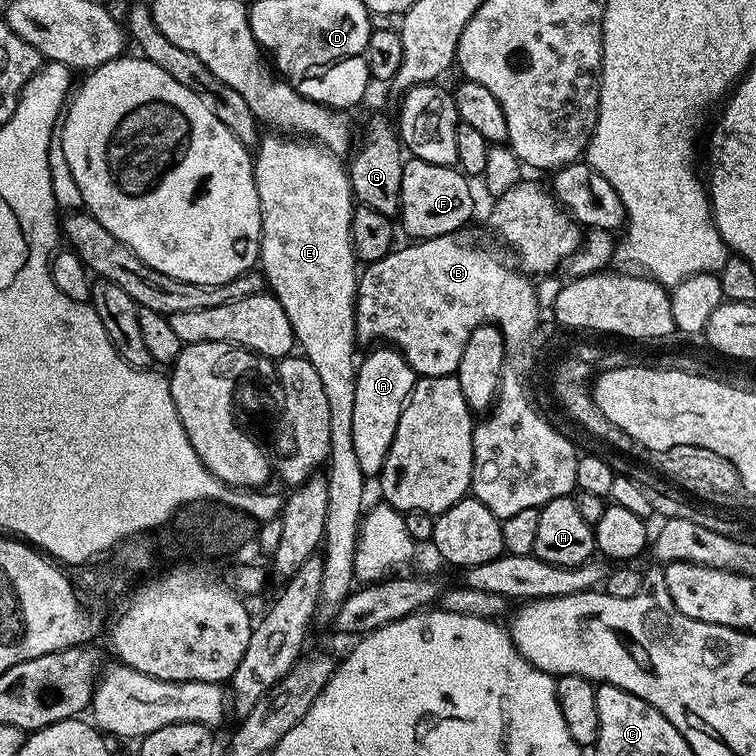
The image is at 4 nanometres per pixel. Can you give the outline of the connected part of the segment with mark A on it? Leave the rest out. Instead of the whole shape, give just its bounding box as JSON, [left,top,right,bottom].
[354,346,418,478]

